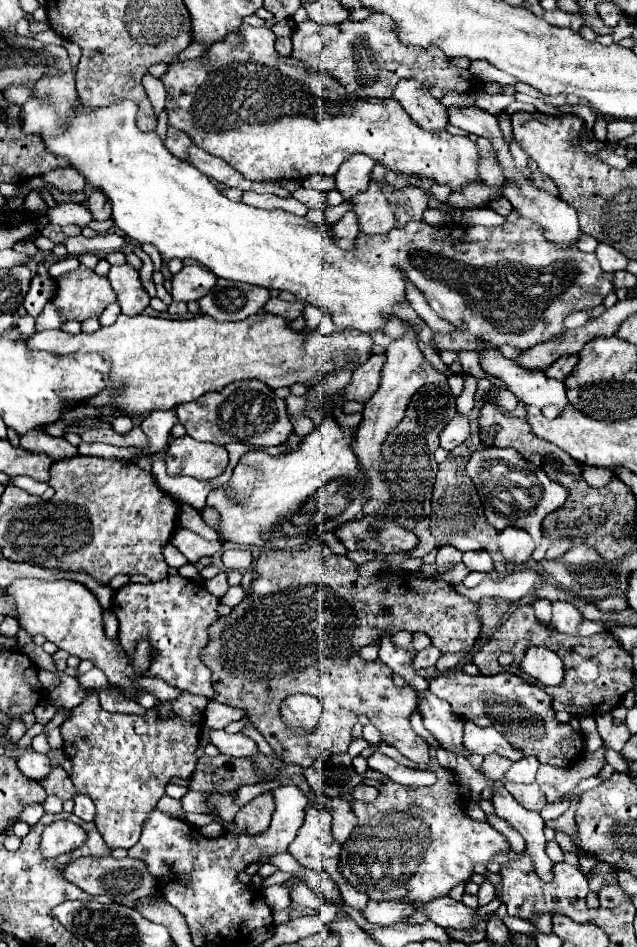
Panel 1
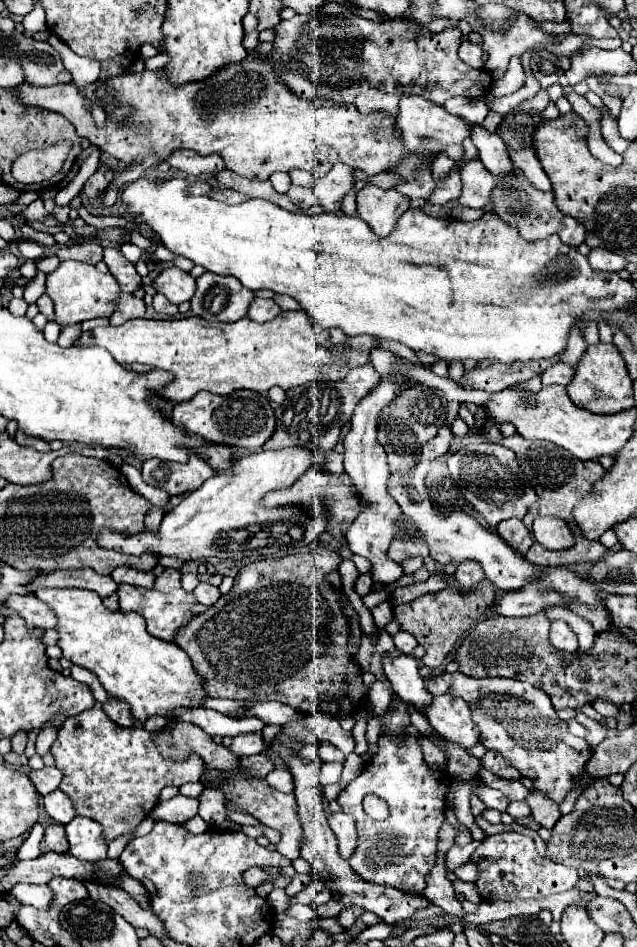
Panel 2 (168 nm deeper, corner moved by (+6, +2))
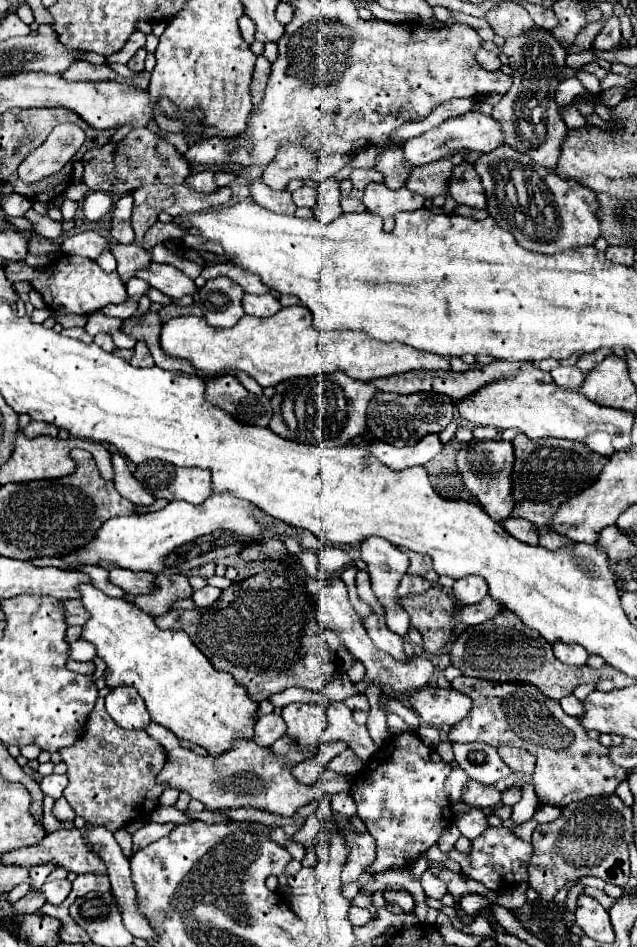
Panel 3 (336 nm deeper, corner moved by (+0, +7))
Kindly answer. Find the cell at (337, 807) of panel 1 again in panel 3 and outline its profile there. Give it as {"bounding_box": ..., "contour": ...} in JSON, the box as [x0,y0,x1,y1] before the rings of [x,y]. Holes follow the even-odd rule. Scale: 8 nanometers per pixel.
{"bounding_box":[342,833,376,883],"contour":[[[348,833],[346,843],[352,849],[348,855],[348,863],[342,869],[342,883],[354,883],[366,869],[372,865],[376,857],[376,841],[370,833]]]}

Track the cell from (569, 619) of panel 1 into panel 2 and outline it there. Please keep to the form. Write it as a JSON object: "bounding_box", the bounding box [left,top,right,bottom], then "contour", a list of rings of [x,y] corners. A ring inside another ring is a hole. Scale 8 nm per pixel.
{"bounding_box":[550,620,578,652],"contour":[[[554,620],[552,622],[552,626],[550,626],[550,642],[560,652],[576,652],[578,650],[578,638],[564,620]]]}

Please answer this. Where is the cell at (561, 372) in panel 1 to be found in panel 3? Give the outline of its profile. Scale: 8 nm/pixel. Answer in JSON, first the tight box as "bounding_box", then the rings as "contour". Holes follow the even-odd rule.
{"bounding_box":[550,367,584,391],"contour":[[[556,367],[550,371],[554,383],[560,387],[560,389],[574,389],[578,391],[580,385],[584,383],[584,373],[576,367]]]}

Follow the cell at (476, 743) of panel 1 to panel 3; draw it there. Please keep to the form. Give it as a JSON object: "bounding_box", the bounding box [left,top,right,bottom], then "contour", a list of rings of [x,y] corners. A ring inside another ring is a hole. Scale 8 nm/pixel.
{"bounding_box":[408,687,472,727],"contour":[[[442,687],[418,689],[418,693],[412,693],[408,701],[410,707],[420,715],[420,719],[432,727],[440,727],[444,723],[456,725],[472,709],[472,701],[468,695]]]}

